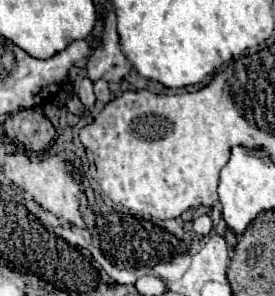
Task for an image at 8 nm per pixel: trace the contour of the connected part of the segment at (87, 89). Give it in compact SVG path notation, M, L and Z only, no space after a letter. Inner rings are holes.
M83 78L83 80L79 82L79 86L77 86L77 96L79 96L79 100L83 102L83 106L93 108L93 104L95 104L95 94L93 94L93 82L91 82L89 78Z

